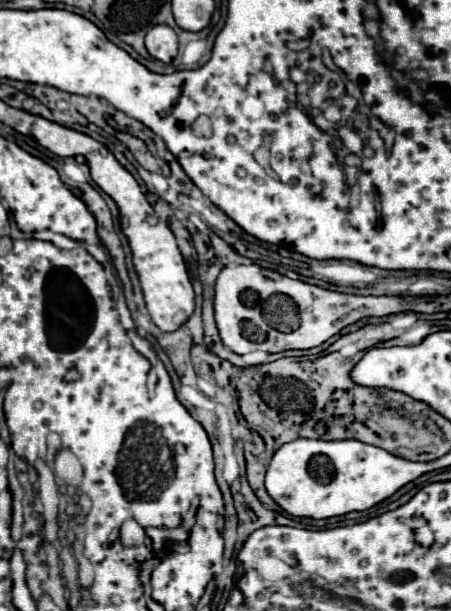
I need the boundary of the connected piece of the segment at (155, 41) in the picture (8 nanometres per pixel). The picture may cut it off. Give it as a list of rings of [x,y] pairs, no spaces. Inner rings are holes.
[[[156,24],[146,34],[146,48],[152,54],[152,58],[170,64],[178,52],[176,32],[168,24]]]

